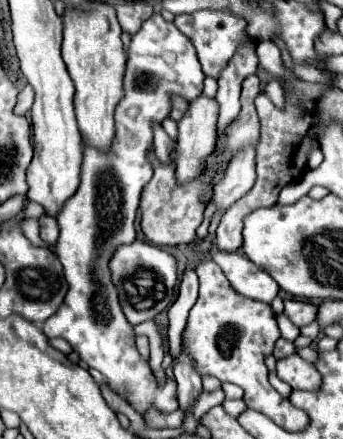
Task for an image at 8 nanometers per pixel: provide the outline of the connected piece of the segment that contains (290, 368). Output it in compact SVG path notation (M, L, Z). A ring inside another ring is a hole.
M290 355L280 359L276 369L278 369L278 377L286 381L292 389L316 391L322 385L322 377L314 367L314 363L302 359L300 355Z

